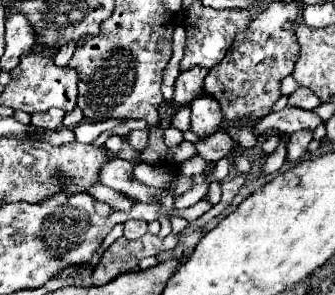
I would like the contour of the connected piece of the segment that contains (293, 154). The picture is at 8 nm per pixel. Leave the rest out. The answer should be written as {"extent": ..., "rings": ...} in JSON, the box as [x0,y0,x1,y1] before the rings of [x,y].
{"extent":[287,130,313,162],"rings":[[[301,130],[297,134],[291,134],[289,140],[287,140],[287,160],[297,162],[299,158],[303,158],[303,154],[307,152],[307,146],[309,146],[311,140],[313,140],[311,130]]]}

